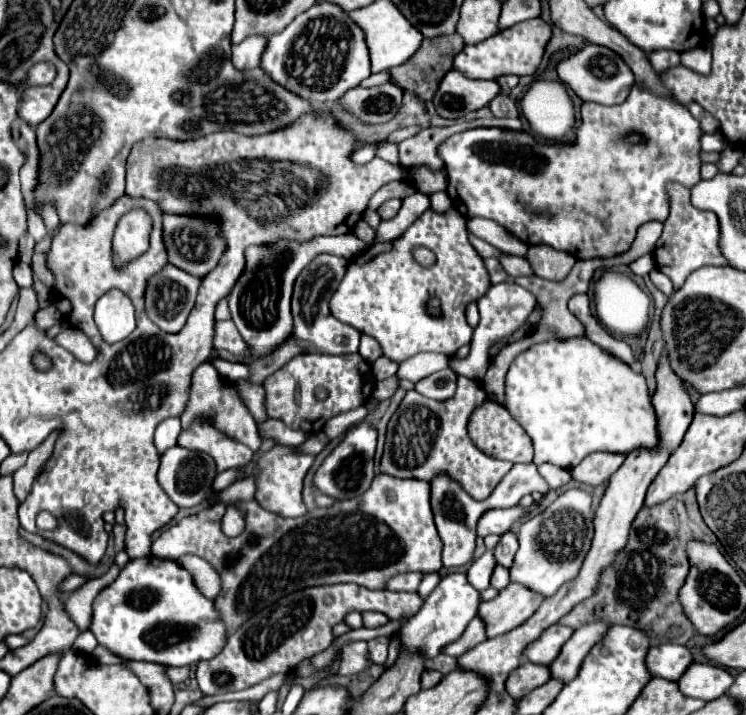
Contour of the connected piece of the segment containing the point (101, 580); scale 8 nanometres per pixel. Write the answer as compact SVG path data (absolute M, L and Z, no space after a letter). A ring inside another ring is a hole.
M113 562L111 568L99 576L99 578L91 578L87 580L81 588L77 588L69 600L65 602L65 612L69 614L69 618L75 622L75 626L79 628L79 632L85 632L89 630L89 624L91 624L91 604L95 600L95 596L105 588L109 586L119 574L119 566Z

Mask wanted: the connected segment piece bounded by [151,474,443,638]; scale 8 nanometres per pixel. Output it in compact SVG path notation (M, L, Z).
M377 474L371 488L353 500L335 502L329 508L311 510L299 518L281 518L259 506L257 500L239 500L235 506L245 514L245 530L241 536L227 538L219 530L221 514L225 514L229 504L213 504L193 516L179 520L161 532L152 543L151 554L157 558L173 560L183 554L195 554L207 560L221 576L221 592L215 598L215 610L225 622L227 638L235 634L241 624L245 624L253 614L269 604L277 602L281 596L295 592L297 588L307 588L311 584L335 584L353 582L371 590L383 590L387 582L401 572L439 572L441 570L441 550L443 542L433 524L433 514L429 506L429 482L413 478L395 478L389 474Z

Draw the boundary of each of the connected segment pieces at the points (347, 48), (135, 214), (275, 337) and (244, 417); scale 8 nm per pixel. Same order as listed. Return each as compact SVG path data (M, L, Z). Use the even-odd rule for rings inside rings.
M315 4L299 14L283 32L269 36L261 56L261 70L273 82L311 104L335 102L371 74L361 30L335 4Z
M133 210L125 214L115 230L113 250L117 264L125 264L131 258L137 258L149 248L151 218L143 210Z
M355 234L343 236L315 236L305 242L297 240L275 240L271 244L253 244L245 250L245 270L229 292L229 310L231 320L251 346L253 354L267 354L275 348L289 332L293 330L293 316L289 310L293 282L299 272L313 260L317 254L339 254L353 258L363 252L367 246Z
M203 362L195 372L193 372L193 384L191 384L191 398L189 398L189 404L187 404L187 410L183 412L181 416L181 424L183 424L183 430L187 430L193 420L197 416L207 416L209 420L213 420L213 426L225 436L233 438L233 440L239 440L241 444L249 446L253 452L259 450L261 446L261 438L257 434L257 422L253 418L253 414L249 412L247 404L243 402L243 398L239 396L239 390L235 388L233 382L229 380L223 380L221 374L209 366L209 362Z

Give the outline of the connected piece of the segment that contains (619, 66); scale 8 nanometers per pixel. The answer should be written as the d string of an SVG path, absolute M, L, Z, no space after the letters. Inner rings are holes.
M587 42L579 52L561 60L557 64L557 74L561 82L567 84L583 102L597 102L597 104L621 104L631 92L631 86L635 82L633 72L617 52L613 52L607 46L591 42Z

